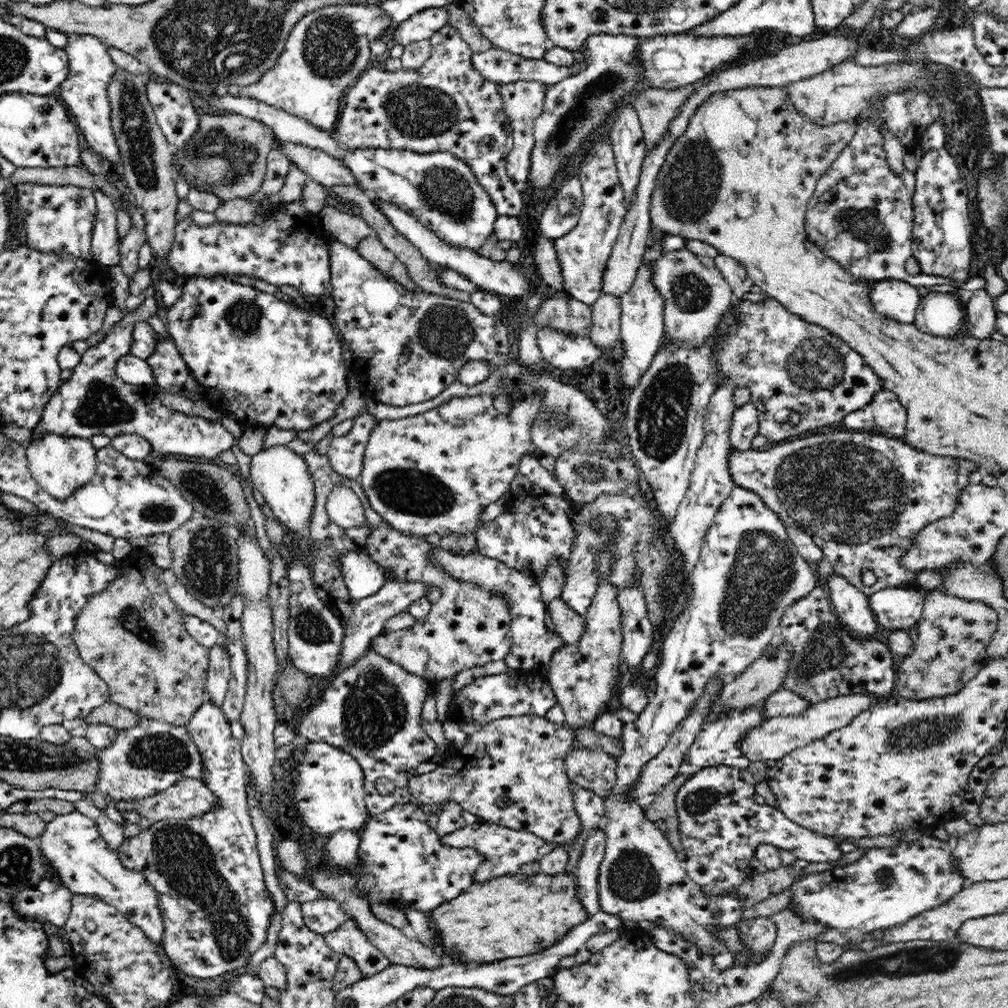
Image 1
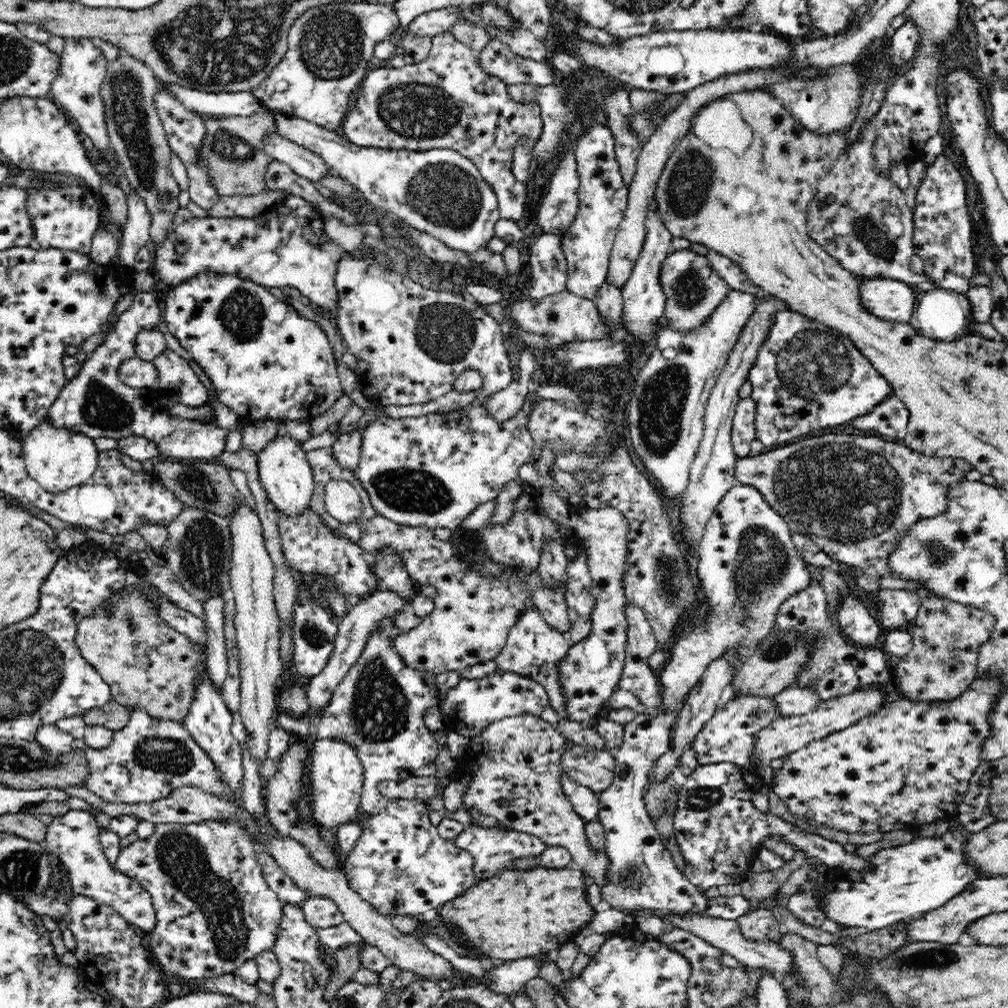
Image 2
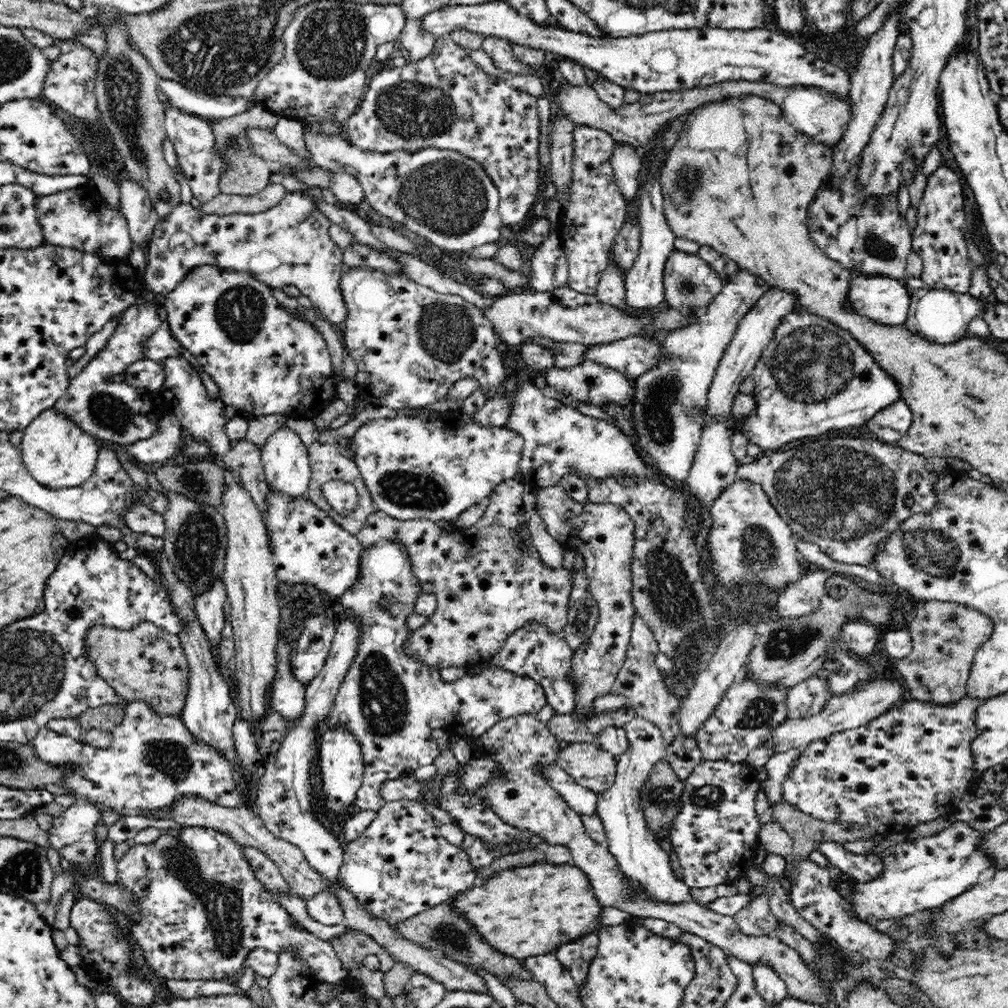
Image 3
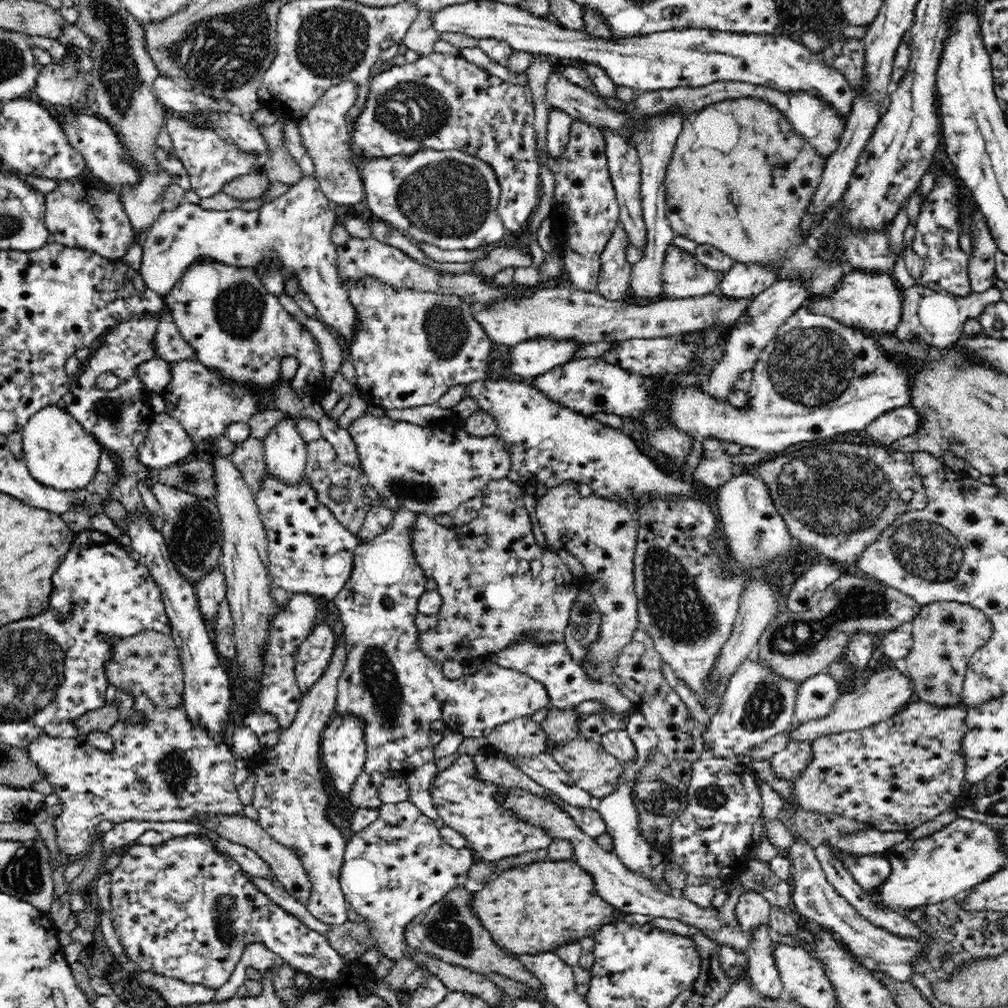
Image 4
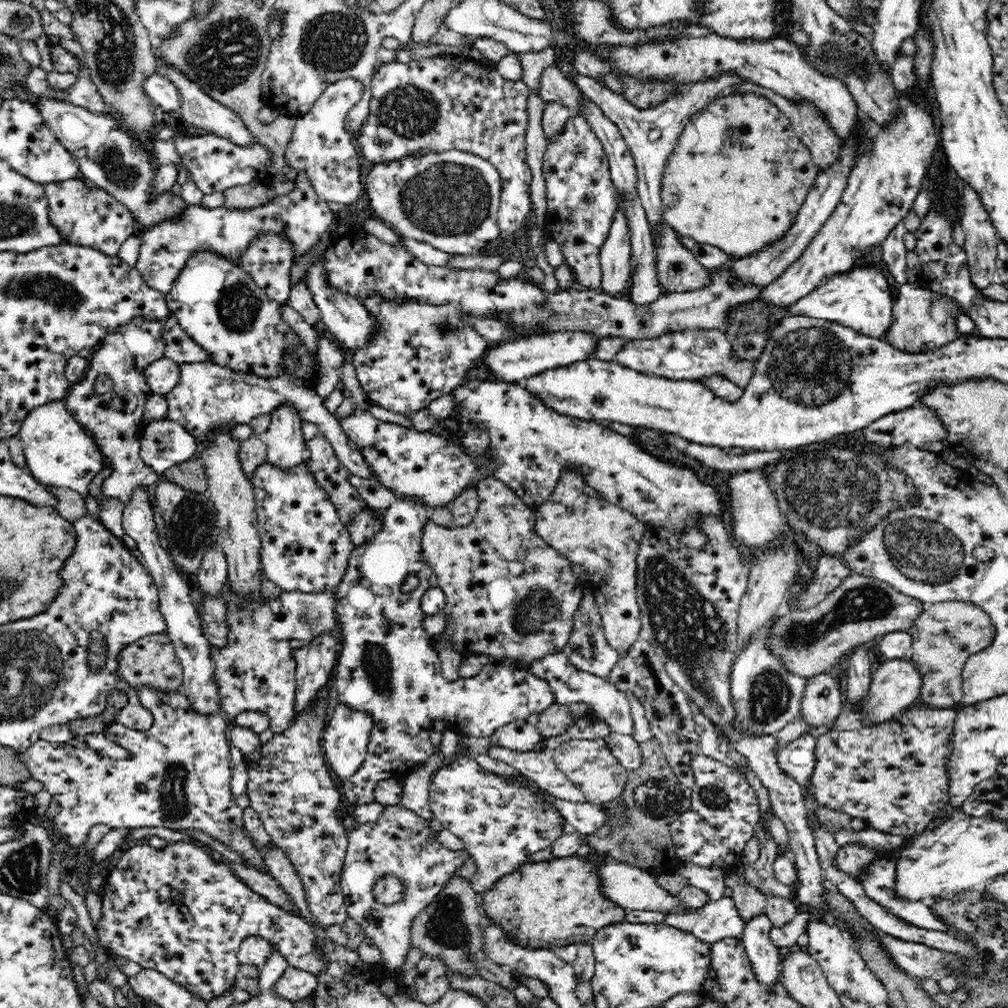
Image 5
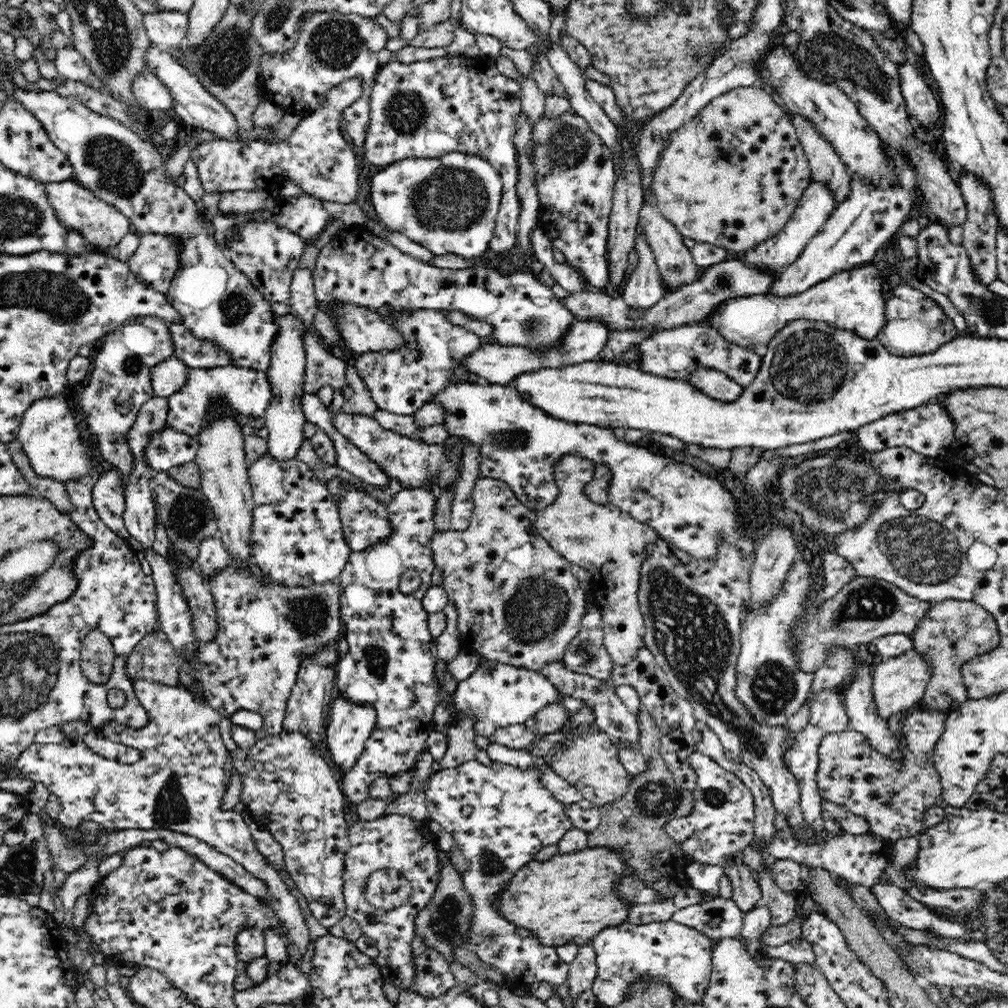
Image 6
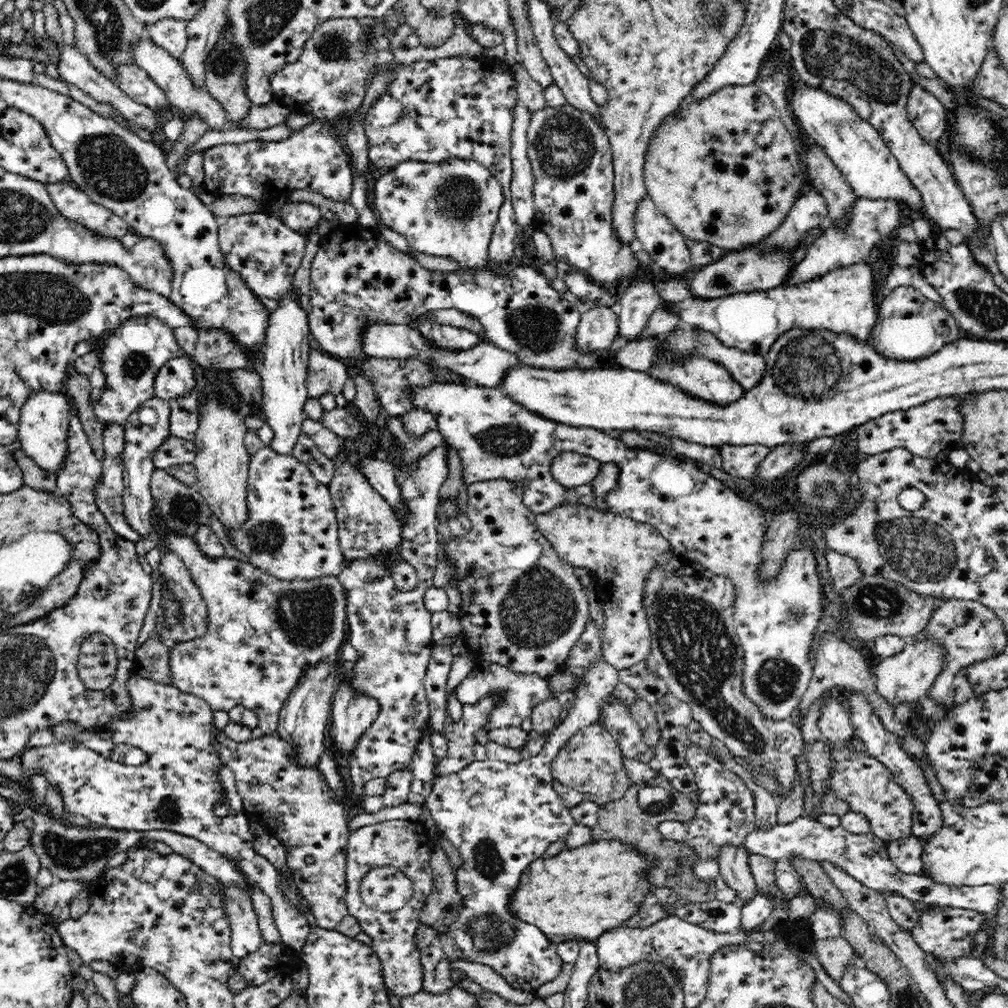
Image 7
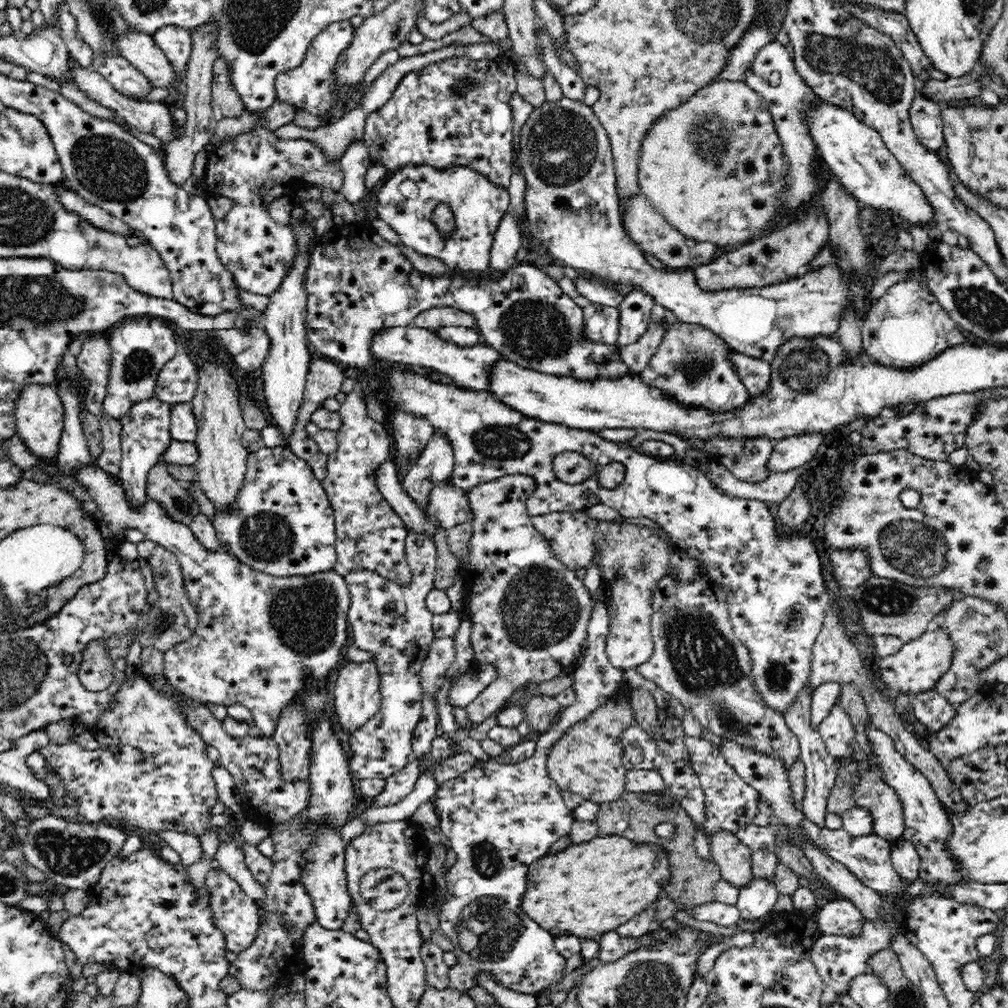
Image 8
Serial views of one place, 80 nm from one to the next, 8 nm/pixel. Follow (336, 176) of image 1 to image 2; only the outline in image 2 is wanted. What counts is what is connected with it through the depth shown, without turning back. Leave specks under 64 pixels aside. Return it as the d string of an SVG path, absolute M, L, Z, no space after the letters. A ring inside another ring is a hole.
M277 133L265 137L264 149L270 161L284 162L296 174L316 185L326 179L326 176L335 174L334 169L324 163L322 156L280 137Z

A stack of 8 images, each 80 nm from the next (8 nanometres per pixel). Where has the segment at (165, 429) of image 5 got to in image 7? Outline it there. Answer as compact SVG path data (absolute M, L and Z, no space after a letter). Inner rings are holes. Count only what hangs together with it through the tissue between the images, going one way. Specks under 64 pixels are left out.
M170 435L168 440L156 448L153 454L155 468L167 469L181 464L193 464L196 453L194 441Z

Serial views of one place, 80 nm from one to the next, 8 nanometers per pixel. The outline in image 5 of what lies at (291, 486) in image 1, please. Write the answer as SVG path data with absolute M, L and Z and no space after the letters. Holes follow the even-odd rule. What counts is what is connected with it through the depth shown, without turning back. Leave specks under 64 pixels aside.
M291 404L277 406L269 413L266 432L257 437L267 446L267 461L282 469L304 463L307 457L303 420Z

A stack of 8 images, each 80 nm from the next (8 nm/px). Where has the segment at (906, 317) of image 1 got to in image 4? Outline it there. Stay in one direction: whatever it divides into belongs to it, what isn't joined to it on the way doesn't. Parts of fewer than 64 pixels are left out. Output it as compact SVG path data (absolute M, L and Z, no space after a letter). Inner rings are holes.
M847 270L836 288L828 296L809 296L802 309L828 316L849 327L868 331L870 336L892 333L900 322L902 287L893 274Z

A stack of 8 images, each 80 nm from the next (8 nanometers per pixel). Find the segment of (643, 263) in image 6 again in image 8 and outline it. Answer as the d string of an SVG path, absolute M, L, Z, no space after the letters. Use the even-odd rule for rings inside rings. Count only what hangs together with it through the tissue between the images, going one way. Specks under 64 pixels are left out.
M626 291L617 306L620 313L619 347L636 342L652 322L650 312L657 302L646 291Z

